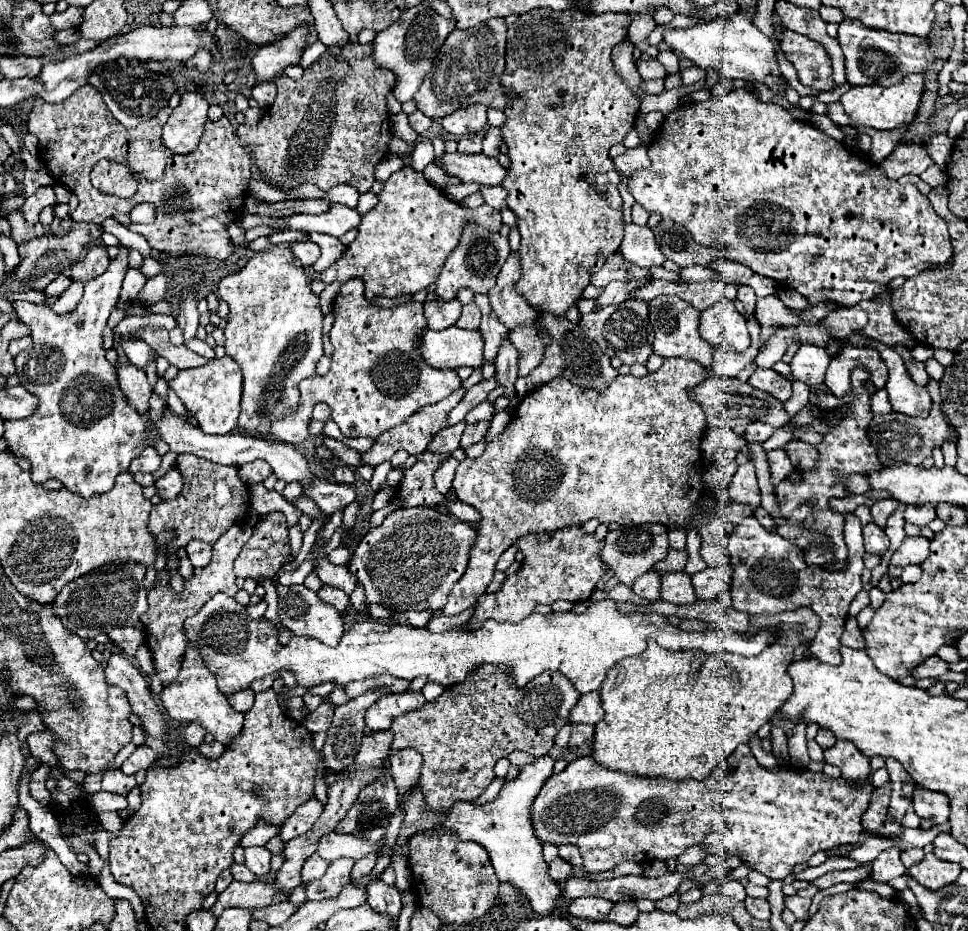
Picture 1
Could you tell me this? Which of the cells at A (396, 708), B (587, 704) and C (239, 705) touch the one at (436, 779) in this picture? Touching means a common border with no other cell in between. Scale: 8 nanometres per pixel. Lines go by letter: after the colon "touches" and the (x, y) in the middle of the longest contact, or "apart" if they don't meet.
A: touches (405, 713)
B: touches (572, 707)
C: apart

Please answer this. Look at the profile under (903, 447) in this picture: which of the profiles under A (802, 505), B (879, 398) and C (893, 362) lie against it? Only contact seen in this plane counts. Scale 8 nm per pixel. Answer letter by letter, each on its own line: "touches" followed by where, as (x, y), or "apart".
A: touches (871, 444)
B: touches (882, 413)
C: touches (914, 415)

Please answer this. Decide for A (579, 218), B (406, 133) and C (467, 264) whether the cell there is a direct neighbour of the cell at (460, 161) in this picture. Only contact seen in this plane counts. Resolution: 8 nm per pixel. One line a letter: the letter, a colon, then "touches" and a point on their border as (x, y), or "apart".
A: touches (506, 177)
B: apart
C: apart

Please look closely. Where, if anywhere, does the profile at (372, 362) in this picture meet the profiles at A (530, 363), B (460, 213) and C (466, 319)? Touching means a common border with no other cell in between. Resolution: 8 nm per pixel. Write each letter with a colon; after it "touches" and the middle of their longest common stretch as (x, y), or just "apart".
A: apart
B: touches (362, 284)
C: apart

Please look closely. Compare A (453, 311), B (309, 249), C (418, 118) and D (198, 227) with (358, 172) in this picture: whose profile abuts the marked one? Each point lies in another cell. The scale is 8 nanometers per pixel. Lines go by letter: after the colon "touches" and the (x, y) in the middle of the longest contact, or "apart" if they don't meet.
A: apart
B: apart
C: apart
D: touches (243, 145)

